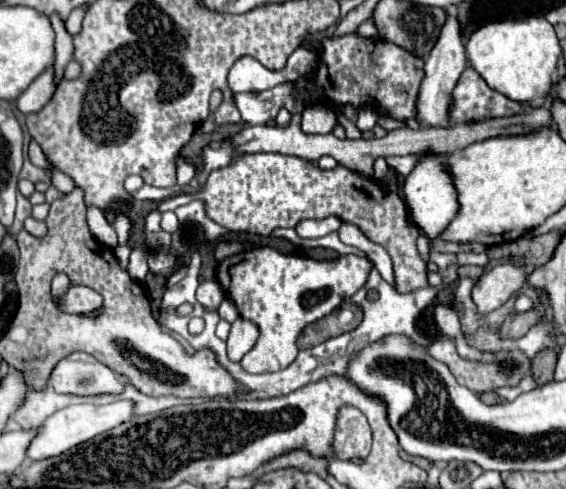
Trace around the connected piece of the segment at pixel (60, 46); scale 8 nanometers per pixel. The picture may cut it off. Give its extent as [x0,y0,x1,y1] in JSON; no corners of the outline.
[51,16,73,82]

